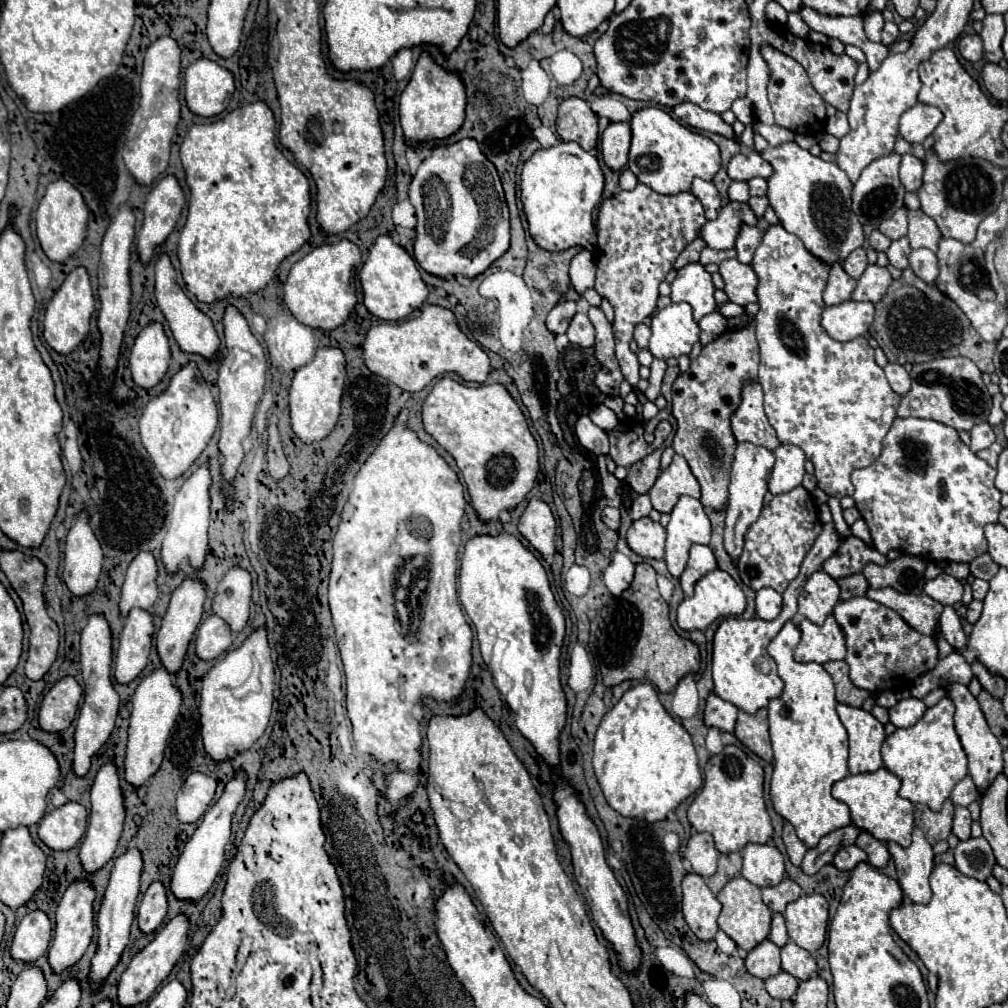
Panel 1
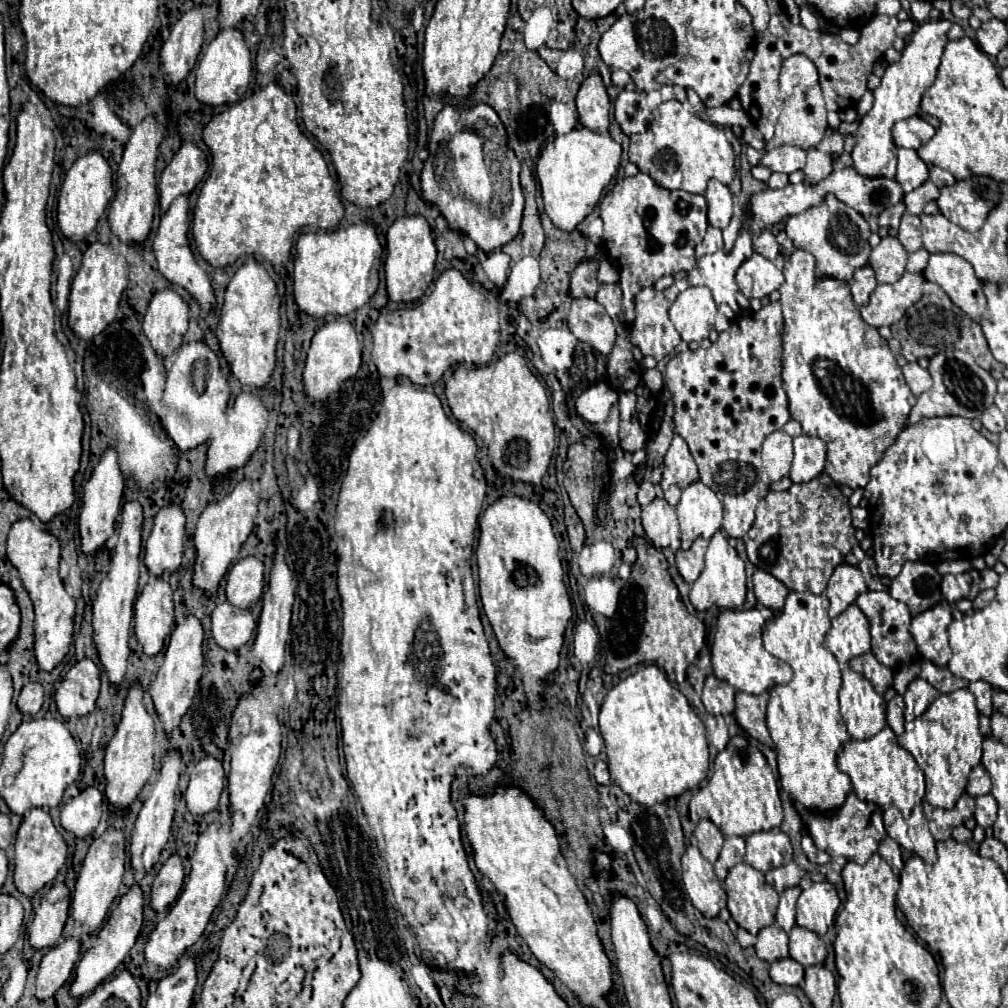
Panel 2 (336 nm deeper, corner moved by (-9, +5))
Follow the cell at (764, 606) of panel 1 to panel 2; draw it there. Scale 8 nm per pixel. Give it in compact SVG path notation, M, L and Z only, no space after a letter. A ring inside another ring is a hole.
M756 570L752 574L752 584L754 584L754 596L756 596L758 604L762 604L774 612L778 612L784 606L788 590L780 580L776 580L774 576L770 576L764 570Z

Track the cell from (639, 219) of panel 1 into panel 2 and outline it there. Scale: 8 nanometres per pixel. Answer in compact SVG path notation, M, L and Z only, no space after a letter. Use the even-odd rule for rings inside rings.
M638 172L622 182L618 182L600 202L600 218L604 220L604 248L610 258L616 258L620 264L620 288L624 294L622 308L624 320L630 324L634 320L634 296L641 288L652 287L664 276L673 276L676 272L688 272L696 264L694 248L702 242L708 218L706 218L706 200L700 194L688 194L682 190L666 190L658 186L648 174Z

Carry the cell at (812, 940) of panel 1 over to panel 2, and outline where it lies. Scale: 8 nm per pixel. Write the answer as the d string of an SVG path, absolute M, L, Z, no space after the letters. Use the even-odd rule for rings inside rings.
M812 882L796 902L796 924L816 934L826 934L838 910L838 894L830 882Z

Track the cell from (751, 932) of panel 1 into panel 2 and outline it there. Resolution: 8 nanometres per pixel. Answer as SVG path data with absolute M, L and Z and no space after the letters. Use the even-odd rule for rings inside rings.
M736 864L730 872L728 872L728 878L726 878L726 908L732 916L732 920L744 928L746 932L750 932L752 936L756 936L764 926L770 926L774 924L774 914L776 914L776 908L778 908L778 894L774 892L774 888L770 888L766 882L764 882L764 876L762 872L754 870L752 866L748 864Z

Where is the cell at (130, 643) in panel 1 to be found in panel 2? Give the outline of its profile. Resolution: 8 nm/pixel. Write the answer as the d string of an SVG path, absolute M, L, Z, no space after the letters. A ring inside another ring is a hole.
M150 576L134 604L134 636L142 654L154 658L174 626L172 588L166 578Z

